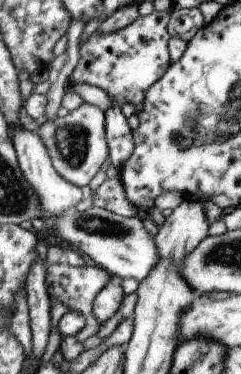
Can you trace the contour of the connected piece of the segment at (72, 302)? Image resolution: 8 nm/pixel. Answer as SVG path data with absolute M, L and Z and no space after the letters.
M61 260L57 264L47 264L45 267L45 284L46 293L48 293L48 301L51 299L59 301L61 304L71 310L78 311L84 317L84 326L75 334L74 339L83 342L91 335L96 335L102 323L96 321L94 313L92 313L93 301L97 293L106 283L110 281L110 275L105 269L94 263L86 262L80 267L72 267L65 260Z

